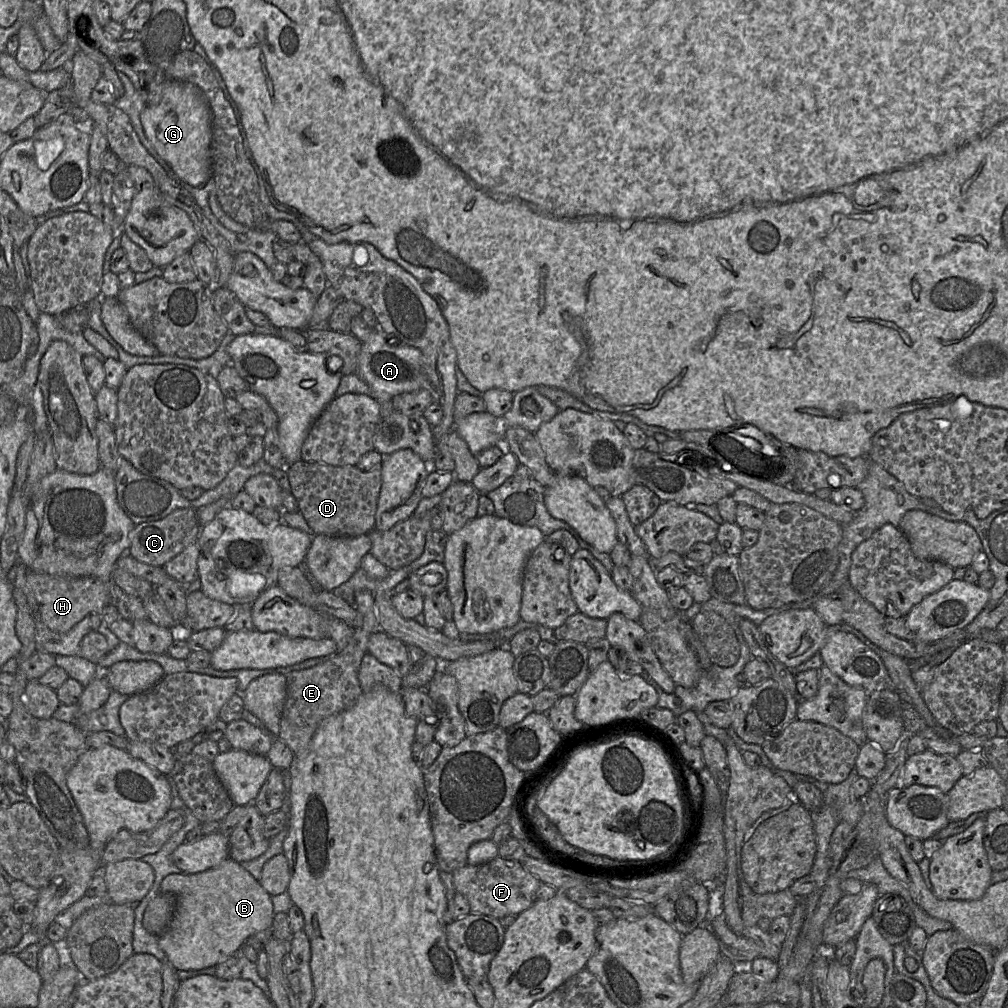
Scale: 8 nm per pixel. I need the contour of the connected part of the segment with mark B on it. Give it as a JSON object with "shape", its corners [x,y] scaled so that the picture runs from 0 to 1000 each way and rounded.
{"shape":[[[225,851],[217,858],[193,867],[168,867],[159,878],[159,885],[175,889],[175,901],[167,922],[158,929],[158,938],[175,962],[199,962],[214,958],[233,948],[247,929],[269,922],[272,903],[267,888],[238,856]]]}

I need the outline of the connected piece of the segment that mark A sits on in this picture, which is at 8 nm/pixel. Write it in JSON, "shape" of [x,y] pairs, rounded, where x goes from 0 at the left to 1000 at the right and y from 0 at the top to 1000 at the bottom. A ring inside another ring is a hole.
{"shape":[[[376,324],[370,326],[366,335],[358,341],[353,371],[366,382],[368,393],[377,401],[389,398],[390,394],[399,390],[416,386],[429,388],[419,361],[418,348],[397,339],[387,340],[385,333]]]}

